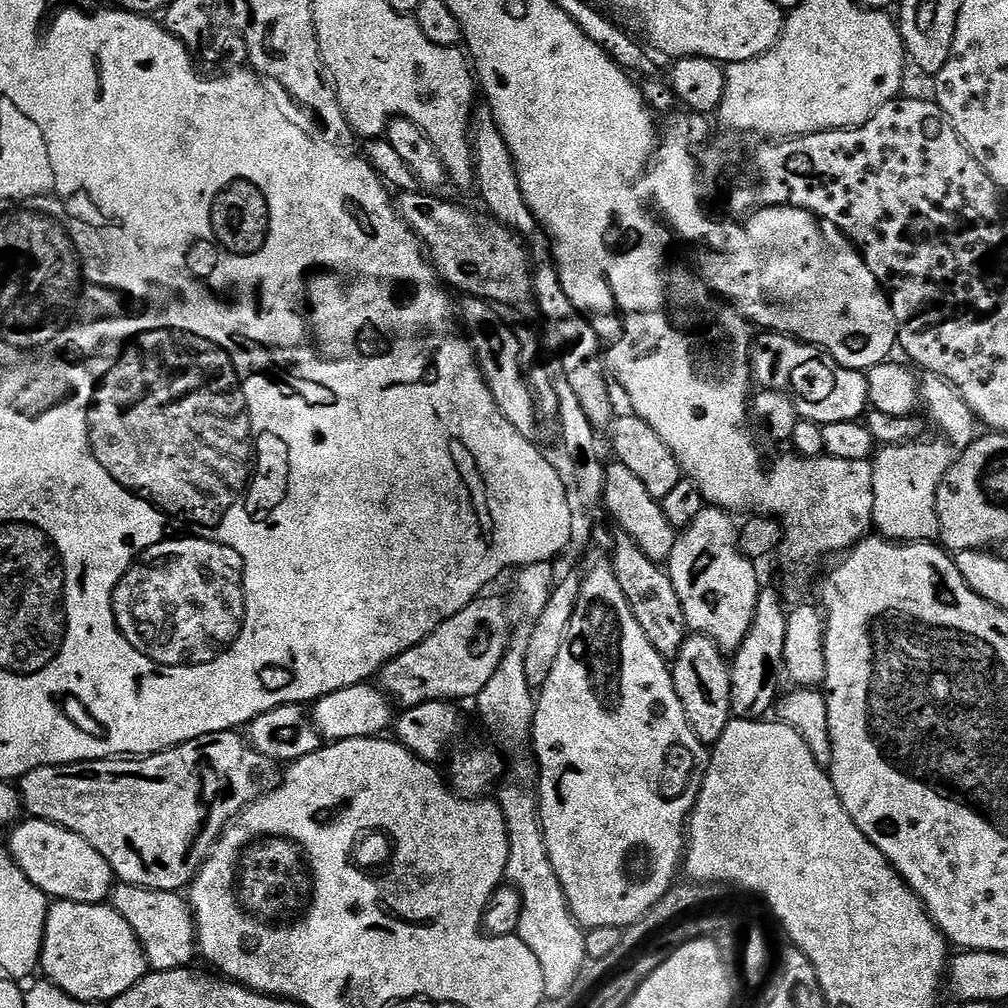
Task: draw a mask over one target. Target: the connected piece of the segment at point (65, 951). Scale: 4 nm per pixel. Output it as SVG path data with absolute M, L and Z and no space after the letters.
M58 900L48 909L39 971L44 972L43 979L47 983L58 986L63 992L70 994L70 998L100 1006L104 1003L107 1005L129 992L142 977L148 975L150 969L134 930L130 930L130 922L126 922L126 918L122 918L122 914L118 914L111 903L79 904Z

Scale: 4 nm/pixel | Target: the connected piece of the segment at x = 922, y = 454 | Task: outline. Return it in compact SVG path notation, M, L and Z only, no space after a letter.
M931 374L925 375L920 380L920 395L923 403L928 404L927 419L940 427L940 432L944 436L948 436L948 440L956 449L952 449L950 445L943 444L940 440L925 439L923 442L913 442L904 444L901 448L885 448L881 447L875 453L874 459L871 461L872 481L874 482L874 514L872 515L872 523L875 531L883 539L889 542L928 542L939 533L938 514L936 513L936 491L942 482L942 478L948 473L948 467L952 461L956 459L957 450L963 450L972 445L978 439L978 421L976 415L970 410L970 406L966 406L966 402L950 387L942 378Z

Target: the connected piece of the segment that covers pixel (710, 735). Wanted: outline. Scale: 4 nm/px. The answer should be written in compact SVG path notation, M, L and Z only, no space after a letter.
M692 634L678 650L670 667L678 702L682 702L682 710L686 710L694 734L706 746L715 746L734 718L730 702L732 670L729 661L712 640Z

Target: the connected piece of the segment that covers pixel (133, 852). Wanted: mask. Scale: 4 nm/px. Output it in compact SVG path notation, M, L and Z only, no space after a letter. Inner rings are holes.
M233 730L194 738L177 748L143 758L88 760L85 764L61 764L58 768L46 766L20 777L18 791L23 811L29 817L57 824L86 838L106 858L119 883L159 892L180 892L195 880L225 828L255 800L273 792L281 779L281 765L258 754L239 731Z

